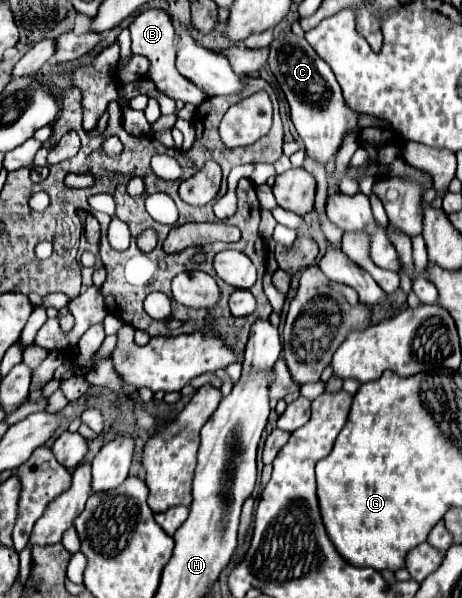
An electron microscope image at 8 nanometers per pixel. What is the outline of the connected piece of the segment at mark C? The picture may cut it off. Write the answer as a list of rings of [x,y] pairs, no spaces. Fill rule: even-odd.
[[[281,31],[269,47],[269,69],[281,85],[289,107],[291,121],[305,143],[305,151],[309,157],[321,161],[323,165],[335,157],[341,147],[345,133],[349,131],[347,123],[347,105],[341,95],[341,87],[335,79],[331,67],[311,49],[305,37],[297,37],[293,31]]]

